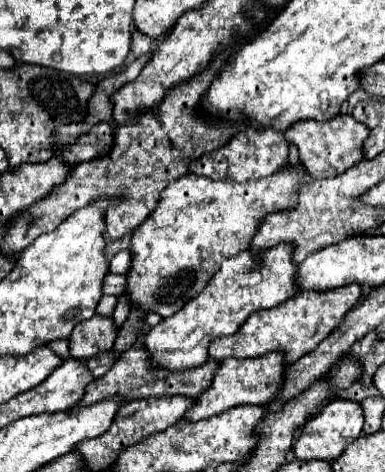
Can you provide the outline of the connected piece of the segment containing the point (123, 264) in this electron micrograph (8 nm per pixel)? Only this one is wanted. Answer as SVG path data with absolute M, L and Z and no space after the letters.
M123 249L123 251L119 251L117 255L113 255L111 257L111 261L109 261L109 271L111 273L127 273L127 269L129 269L129 265L131 265L131 253L129 253L129 249Z

